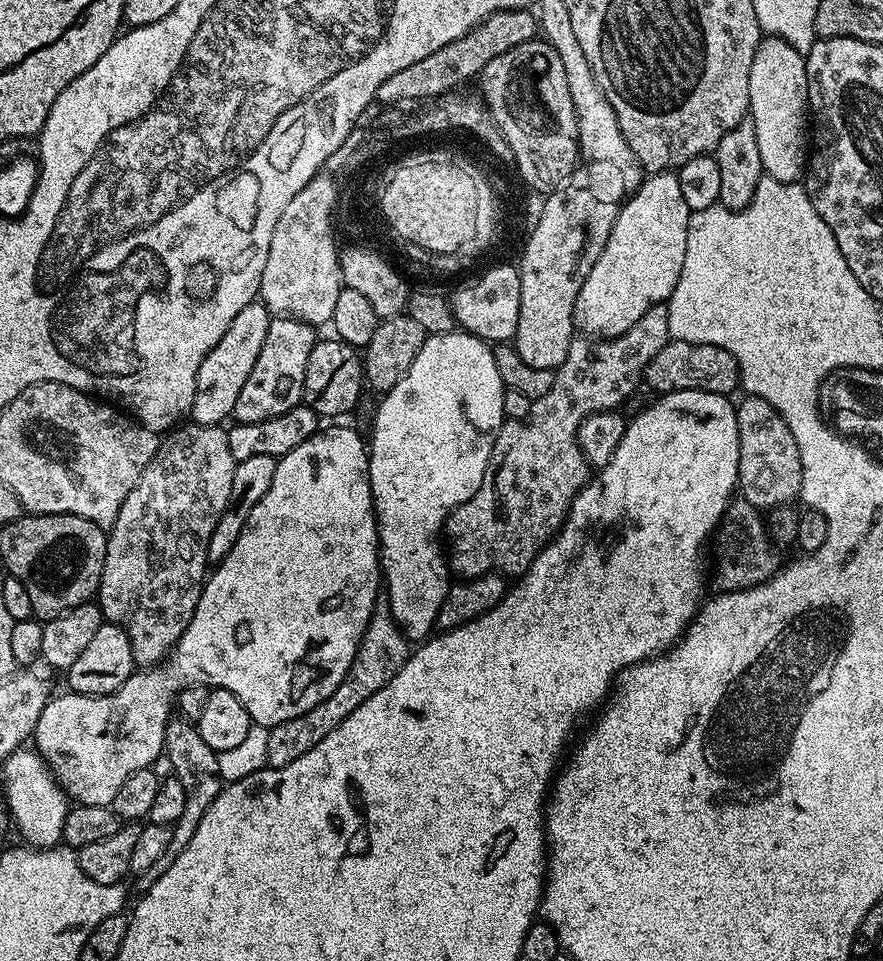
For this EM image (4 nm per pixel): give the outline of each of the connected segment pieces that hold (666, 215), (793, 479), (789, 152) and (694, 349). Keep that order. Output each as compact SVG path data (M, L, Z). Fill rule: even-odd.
M675 171L653 172L641 179L639 188L621 203L610 238L606 238L606 246L602 254L598 254L598 262L594 262L594 270L586 274L586 282L582 282L582 290L578 290L572 323L579 331L580 328L584 331L581 333L585 337L611 338L626 334L626 330L646 314L646 310L672 297L686 262L689 215L686 198L682 198L680 177Z
M756 396L743 399L736 407L739 495L758 510L780 508L800 495L802 458L798 454L798 442L794 442L794 434L768 402Z
M765 35L756 47L754 62L750 66L750 102L748 111L758 134L758 154L762 154L762 166L765 173L778 182L797 183L805 175L810 155L810 109L808 107L808 79L804 65L805 53L794 50L782 38Z
M669 339L668 344L662 346L662 350L658 350L658 354L654 354L654 358L650 358L650 362L644 371L643 383L645 385L649 384L656 391L656 394L681 392L682 390L702 390L710 394L731 397L733 395L732 391L737 391L740 388L740 371L734 354L730 354L724 348L710 346L709 344L695 344L685 340Z

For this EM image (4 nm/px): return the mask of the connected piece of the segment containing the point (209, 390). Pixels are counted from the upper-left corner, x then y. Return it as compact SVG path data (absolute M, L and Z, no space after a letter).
M253 302L242 306L234 322L230 322L226 334L218 338L218 346L202 358L202 366L198 368L198 386L192 403L191 419L197 424L223 425L234 410L234 402L238 402L238 394L242 394L242 386L246 386L246 378L250 378L250 370L254 370L254 362L258 362L258 354L262 354L262 345L266 343L266 330L270 330L273 315L262 302Z

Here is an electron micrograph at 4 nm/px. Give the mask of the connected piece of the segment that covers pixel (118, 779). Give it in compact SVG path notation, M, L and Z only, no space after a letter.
M328 428L315 432L310 438L306 438L306 442L302 442L302 446L294 446L294 450L290 450L290 454L279 457L274 470L274 478L270 481L270 490L266 490L266 494L262 494L262 502L258 502L258 506L254 506L254 510L250 510L250 518L246 518L246 526L242 526L242 534L238 534L238 542L234 542L234 550L230 550L230 554L226 554L226 558L219 561L211 569L210 575L204 581L204 588L200 592L198 598L198 606L194 610L194 618L190 618L190 626L186 626L186 630L182 634L182 638L178 638L178 642L172 647L172 651L168 653L168 659L157 664L155 668L147 670L133 671L130 678L126 678L126 682L122 682L122 686L118 686L118 690L114 690L105 696L87 696L86 694L78 694L71 690L65 691L65 696L53 695L49 699L48 705L44 708L42 718L38 718L38 726L34 733L35 751L39 752L41 758L44 759L48 766L48 771L55 777L57 783L64 789L64 795L69 801L76 804L85 804L86 806L102 806L109 807L114 802L114 797L118 795L118 786L122 786L122 782L126 782L126 778L130 778L130 774L134 774L143 768L151 768L155 759L162 755L164 751L164 731L168 725L170 710L174 706L174 694L179 693L181 688L187 688L189 684L203 684L209 689L221 688L222 690L230 690L230 694L234 694L234 698L238 698L238 702L242 702L242 706L246 706L246 714L250 714L253 724L261 724L264 728L273 728L282 722L290 722L290 718L298 718L298 714L306 714L306 710L314 710L314 706L318 706L326 698L330 698L330 694L334 694L334 690L338 690L338 686L348 676L350 666L356 657L358 646L362 642L364 632L368 628L368 624L372 621L372 613L376 611L378 597L382 592L382 573L380 570L380 539L376 533L376 509L372 503L372 487L370 486L370 474L368 473L368 444L355 432L352 428Z

